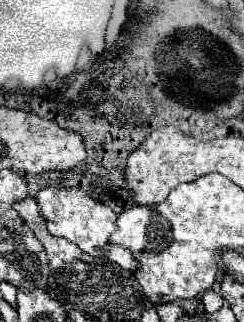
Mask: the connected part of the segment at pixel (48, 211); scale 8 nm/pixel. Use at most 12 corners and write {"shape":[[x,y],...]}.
{"shape":[[44,187],[50,235],[108,249],[118,213],[76,187]]}

